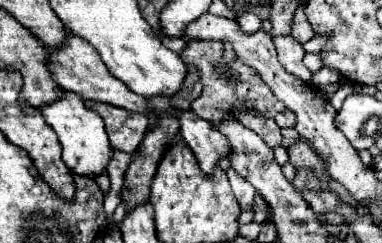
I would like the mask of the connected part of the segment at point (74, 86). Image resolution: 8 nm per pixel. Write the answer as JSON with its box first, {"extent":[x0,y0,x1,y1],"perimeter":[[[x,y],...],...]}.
{"extent":[49,34,153,116],"perimeter":[[[67,34],[65,44],[61,48],[51,50],[49,70],[51,70],[51,74],[59,86],[63,86],[69,92],[79,94],[83,100],[95,100],[95,102],[119,106],[119,108],[125,108],[129,112],[139,112],[145,116],[149,116],[153,112],[151,102],[147,102],[141,96],[135,96],[121,80],[115,80],[115,76],[111,76],[111,72],[107,72],[107,66],[101,62],[95,48],[91,48],[91,44],[87,44],[79,36]]]}

